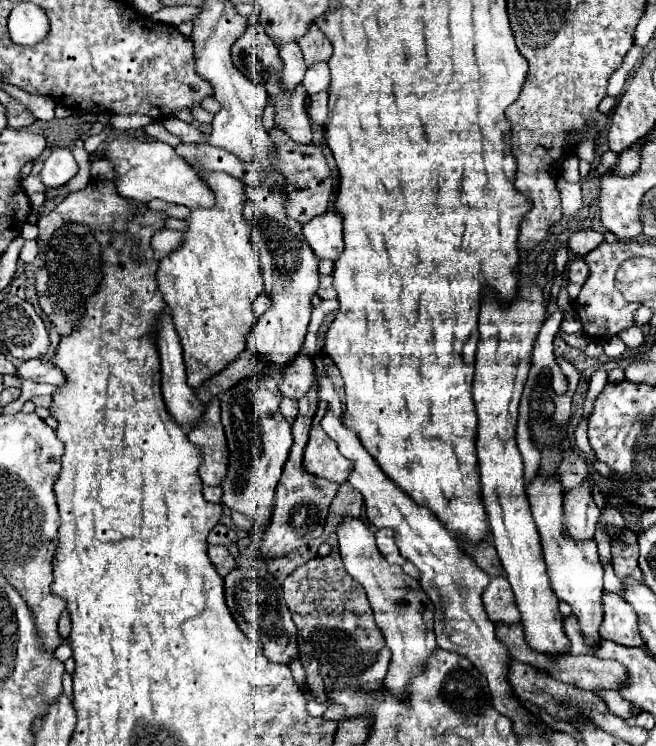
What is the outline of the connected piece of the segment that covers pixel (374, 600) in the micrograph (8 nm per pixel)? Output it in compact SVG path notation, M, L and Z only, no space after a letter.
M344 516L336 534L338 534L338 552L344 560L344 568L356 582L364 586L370 606L374 610L376 624L384 632L386 646L392 650L392 660L388 674L384 678L384 686L392 692L392 696L402 696L404 688L408 686L408 680L424 672L428 656L432 656L432 652L436 650L436 636L432 632L434 628L432 600L424 596L420 582L408 576L402 570L402 566L392 566L380 556L374 542L374 532L360 518Z

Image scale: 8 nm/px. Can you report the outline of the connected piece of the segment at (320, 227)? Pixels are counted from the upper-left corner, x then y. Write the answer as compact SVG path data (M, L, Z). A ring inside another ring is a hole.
M324 212L304 224L304 238L318 258L336 260L344 250L342 218L336 212Z

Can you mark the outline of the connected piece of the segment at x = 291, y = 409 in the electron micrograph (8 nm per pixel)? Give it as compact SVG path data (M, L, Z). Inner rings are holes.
M284 398L282 404L280 404L280 408L282 408L282 414L286 416L286 420L292 424L294 418L296 418L296 414L298 414L298 402L292 400L292 398Z

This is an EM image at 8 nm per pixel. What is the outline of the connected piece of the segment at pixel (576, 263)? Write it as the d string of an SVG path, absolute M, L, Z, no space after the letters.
M572 260L568 264L568 280L570 282L576 282L576 284L584 284L584 280L588 280L588 266L584 260Z

